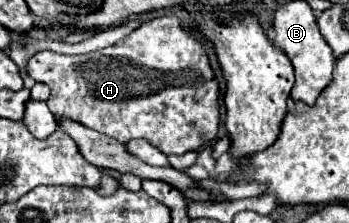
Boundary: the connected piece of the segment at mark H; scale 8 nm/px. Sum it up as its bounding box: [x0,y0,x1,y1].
[25,17,221,155]

